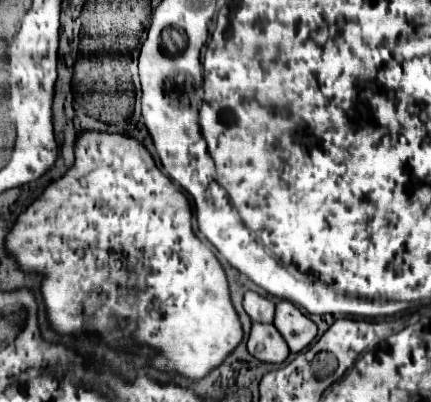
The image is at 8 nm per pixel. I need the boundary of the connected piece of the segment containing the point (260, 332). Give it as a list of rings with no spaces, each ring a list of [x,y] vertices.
[[[254,323],[248,339],[248,351],[264,363],[284,363],[288,357],[288,345],[274,325]]]

